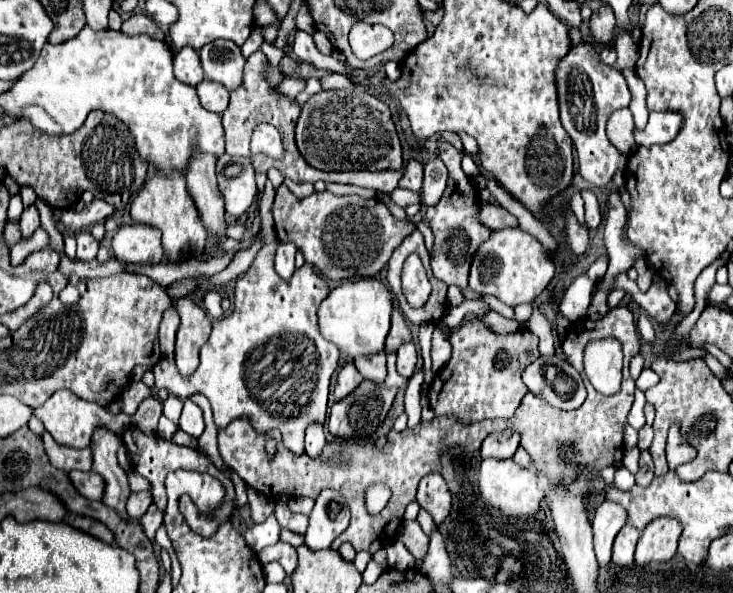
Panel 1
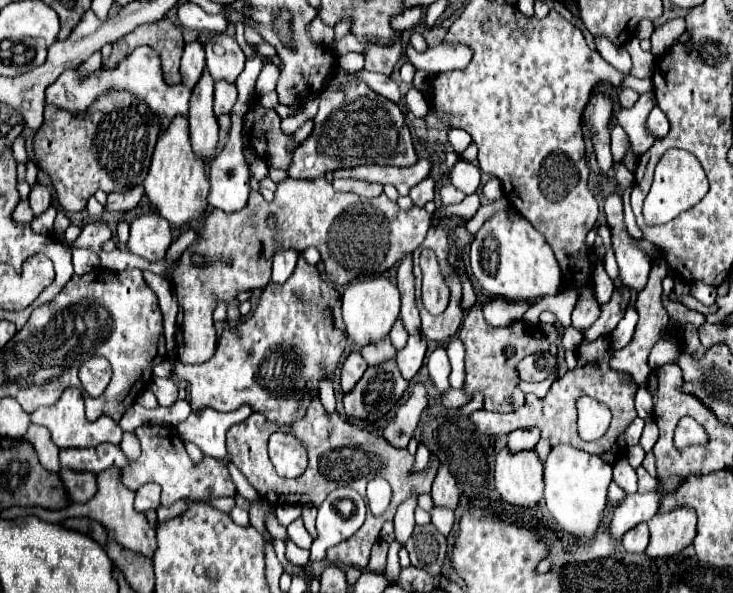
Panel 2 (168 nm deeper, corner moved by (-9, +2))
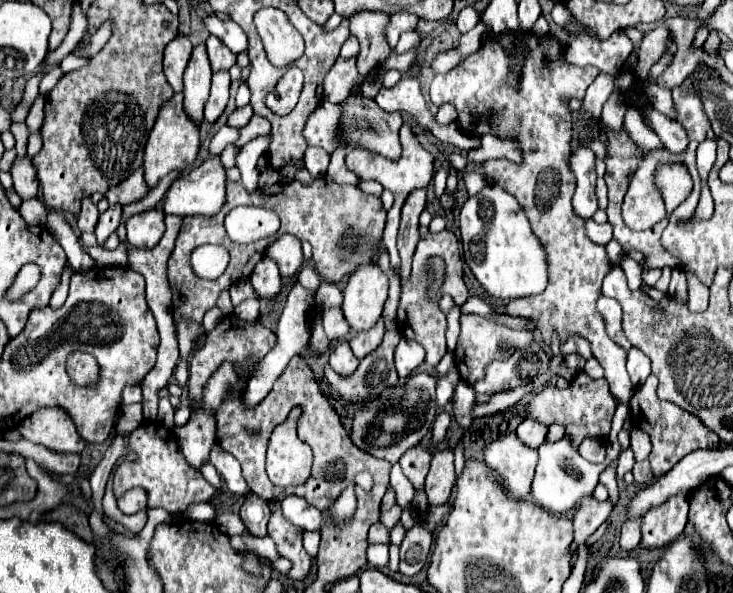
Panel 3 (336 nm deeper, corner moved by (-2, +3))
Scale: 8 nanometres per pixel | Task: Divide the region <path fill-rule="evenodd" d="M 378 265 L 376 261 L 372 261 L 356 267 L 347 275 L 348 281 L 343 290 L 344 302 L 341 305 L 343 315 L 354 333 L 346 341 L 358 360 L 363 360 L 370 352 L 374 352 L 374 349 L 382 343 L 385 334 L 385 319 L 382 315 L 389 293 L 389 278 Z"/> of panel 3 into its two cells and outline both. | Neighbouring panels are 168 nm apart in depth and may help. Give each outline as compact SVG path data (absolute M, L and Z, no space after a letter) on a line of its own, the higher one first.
M376 261L355 268L348 277L343 290L343 315L351 331L369 331L383 315L388 298L389 282Z
M381 316L378 323L369 331L355 333L347 338L348 345L358 360L363 360L382 343L385 334L385 319Z

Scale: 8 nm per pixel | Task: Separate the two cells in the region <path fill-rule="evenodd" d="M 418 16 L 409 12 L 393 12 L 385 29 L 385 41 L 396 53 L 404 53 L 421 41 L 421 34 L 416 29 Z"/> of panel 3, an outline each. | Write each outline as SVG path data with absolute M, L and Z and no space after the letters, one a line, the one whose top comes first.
M393 12L393 14L389 14L389 21L384 34L385 41L387 41L391 50L397 46L401 34L417 30L418 20L418 16L409 12Z
M413 30L405 32L400 35L398 39L397 46L392 49L396 53L404 53L407 50L410 50L414 45L417 45L421 41L420 32L418 30Z

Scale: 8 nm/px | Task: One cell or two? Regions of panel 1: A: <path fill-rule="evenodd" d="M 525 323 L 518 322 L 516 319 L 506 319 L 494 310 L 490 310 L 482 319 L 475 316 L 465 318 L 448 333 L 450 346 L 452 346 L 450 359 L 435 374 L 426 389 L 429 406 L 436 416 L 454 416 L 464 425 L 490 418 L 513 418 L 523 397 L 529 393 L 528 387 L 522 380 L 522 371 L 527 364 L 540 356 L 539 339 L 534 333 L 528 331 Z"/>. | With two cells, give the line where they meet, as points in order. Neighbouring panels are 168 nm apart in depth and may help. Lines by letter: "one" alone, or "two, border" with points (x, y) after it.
A: two, border (480, 320), (491, 330), (501, 334), (513, 332), (520, 328), (526, 329)

